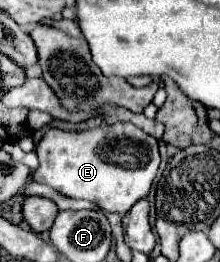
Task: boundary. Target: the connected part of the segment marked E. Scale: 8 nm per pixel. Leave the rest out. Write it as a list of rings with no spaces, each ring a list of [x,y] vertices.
[[[131,122],[99,126],[87,132],[65,132],[51,128],[35,148],[39,168],[33,180],[55,188],[69,198],[83,198],[105,212],[125,214],[137,200],[151,190],[159,168],[157,140]]]

